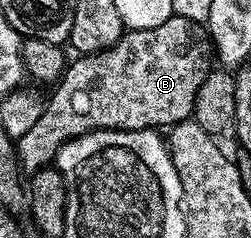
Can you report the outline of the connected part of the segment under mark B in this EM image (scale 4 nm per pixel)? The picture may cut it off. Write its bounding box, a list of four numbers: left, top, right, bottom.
[16,16,212,174]

